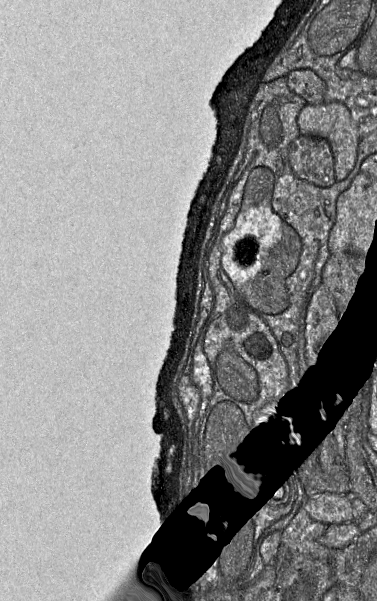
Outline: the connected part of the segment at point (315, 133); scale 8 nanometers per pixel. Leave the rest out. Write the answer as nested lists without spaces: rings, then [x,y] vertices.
[[[340,102],[306,105],[300,112],[298,126],[301,135],[322,138],[328,141],[334,155],[335,177],[337,181],[347,178],[355,167],[358,155],[358,145],[361,136],[349,109]]]

